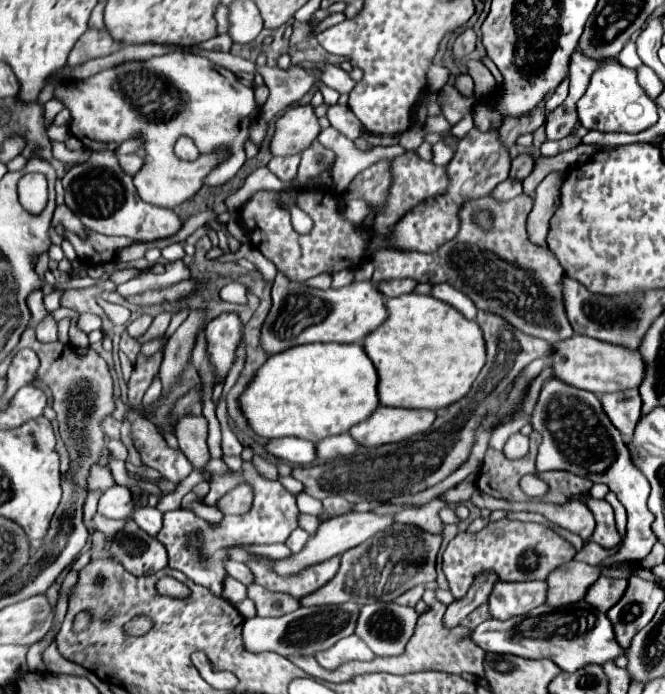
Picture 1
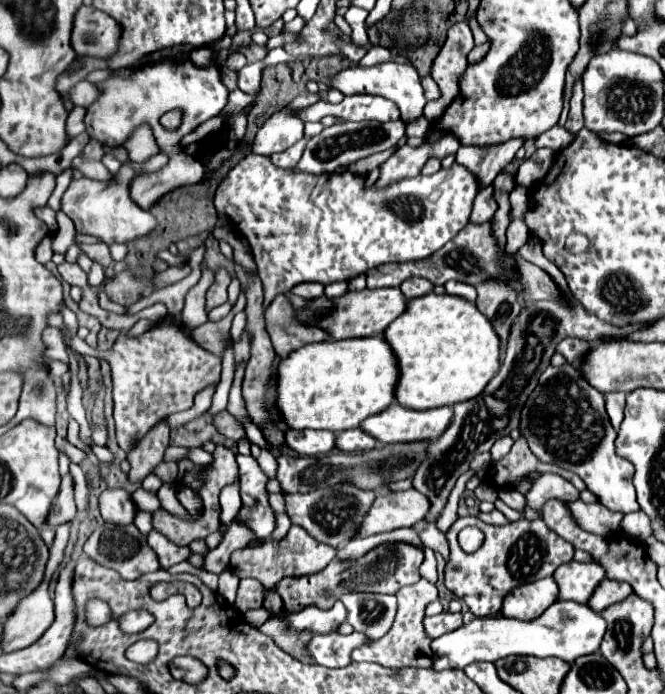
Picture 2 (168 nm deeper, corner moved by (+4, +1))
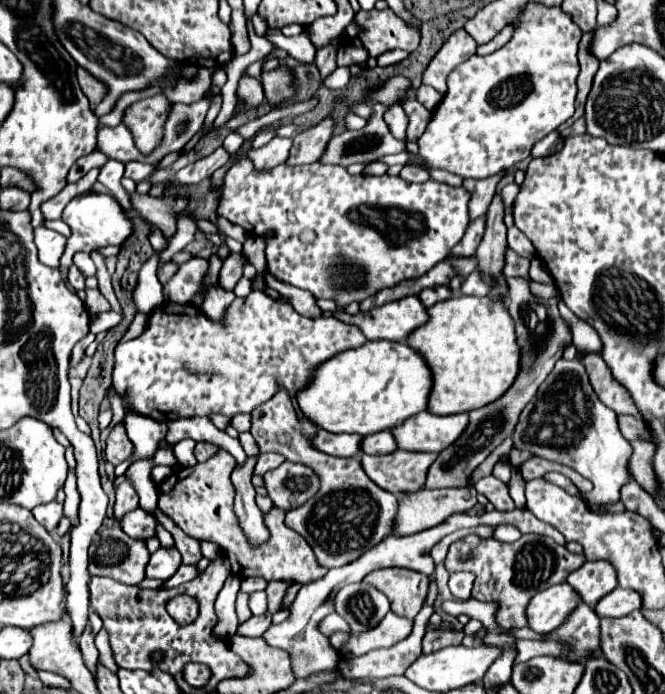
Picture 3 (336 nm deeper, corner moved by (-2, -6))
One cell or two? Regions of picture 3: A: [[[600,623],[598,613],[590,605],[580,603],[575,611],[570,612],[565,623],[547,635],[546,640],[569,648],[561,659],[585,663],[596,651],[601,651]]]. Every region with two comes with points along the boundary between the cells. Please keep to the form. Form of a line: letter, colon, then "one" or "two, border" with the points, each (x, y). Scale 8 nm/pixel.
A: one

